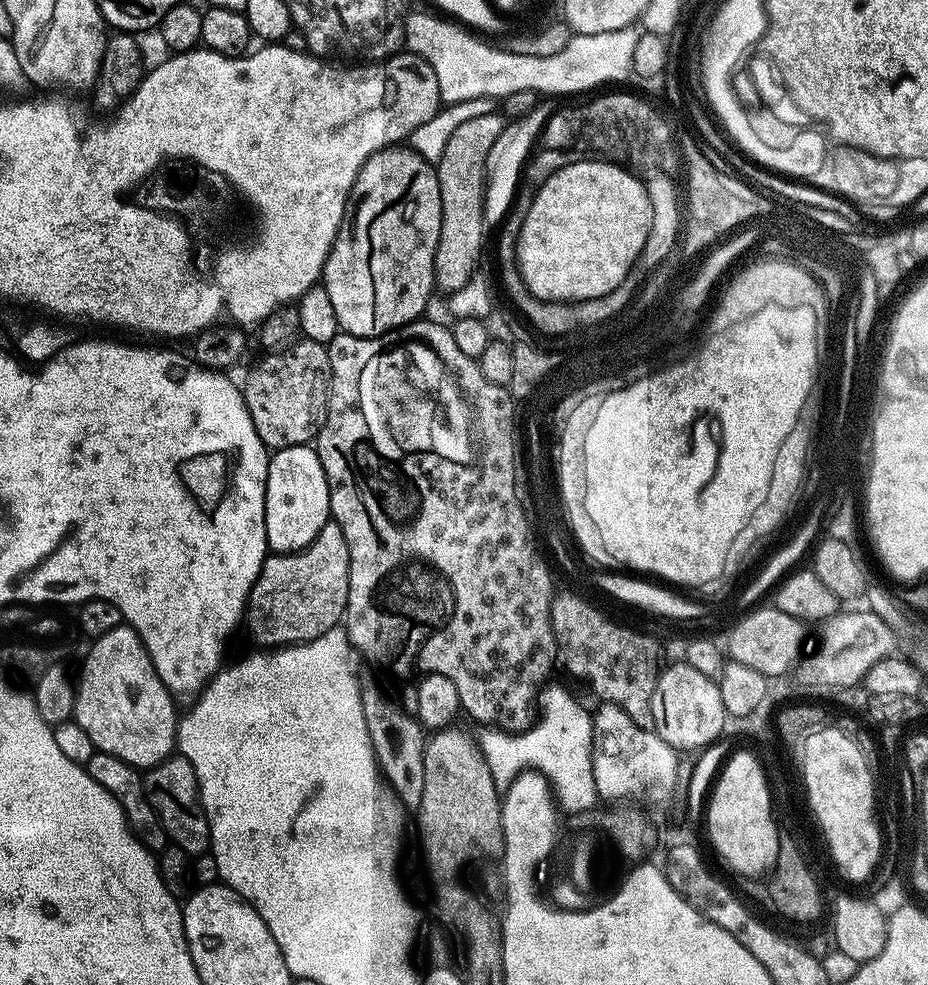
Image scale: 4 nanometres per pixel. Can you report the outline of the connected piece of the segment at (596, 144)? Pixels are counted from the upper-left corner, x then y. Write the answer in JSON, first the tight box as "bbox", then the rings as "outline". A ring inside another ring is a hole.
{"bbox":[541,90,678,176],"outline":[[[620,90],[601,93],[586,104],[557,109],[544,125],[541,145],[575,148],[579,155],[619,164],[639,176],[671,175],[678,164],[678,152],[669,124],[645,97],[616,91]]]}

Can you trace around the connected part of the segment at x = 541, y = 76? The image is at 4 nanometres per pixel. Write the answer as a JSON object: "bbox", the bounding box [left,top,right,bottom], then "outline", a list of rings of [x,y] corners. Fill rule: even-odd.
{"bbox":[404,10,641,105],"outline":[[[416,10],[409,11],[404,18],[404,44],[407,51],[411,52],[413,56],[421,56],[424,63],[427,64],[430,70],[434,70],[434,78],[438,82],[438,90],[440,91],[440,99],[445,105],[457,104],[458,102],[466,102],[470,98],[482,98],[483,96],[491,96],[493,98],[503,98],[515,91],[532,90],[539,94],[543,94],[548,98],[561,98],[560,96],[568,96],[571,92],[588,92],[591,88],[603,89],[603,84],[614,84],[616,86],[619,80],[628,80],[632,74],[632,62],[634,60],[634,45],[638,42],[641,34],[639,27],[633,26],[631,28],[623,28],[622,30],[606,30],[606,34],[582,34],[581,36],[572,34],[569,35],[566,46],[562,46],[562,50],[558,50],[558,54],[546,54],[545,56],[531,56],[530,54],[514,54],[509,52],[507,47],[500,46],[495,48],[492,44],[487,44],[487,39],[481,38],[475,31],[469,30],[467,27],[461,26],[459,23],[453,22],[451,19],[445,18],[440,14],[433,14],[431,16],[428,12],[416,12]]]}

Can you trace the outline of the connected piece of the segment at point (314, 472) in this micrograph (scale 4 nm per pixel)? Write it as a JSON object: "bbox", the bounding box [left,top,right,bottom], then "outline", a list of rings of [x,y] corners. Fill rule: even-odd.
{"bbox":[266,444,330,554],"outline":[[[307,444],[277,448],[271,453],[266,478],[266,538],[269,549],[276,554],[295,554],[313,547],[320,536],[320,531],[330,524],[330,486],[322,470],[315,447]]]}

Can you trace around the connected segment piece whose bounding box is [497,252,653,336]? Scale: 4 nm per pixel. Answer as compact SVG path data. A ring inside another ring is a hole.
M644 253L638 254L638 258L634 260L634 264L627 272L626 277L614 288L610 294L605 296L599 296L596 300L584 300L581 301L575 310L566 304L553 304L551 301L544 301L536 298L526 288L524 280L521 278L520 269L516 260L510 260L510 256L502 256L497 259L498 267L500 267L500 280L502 286L509 298L509 300L515 304L517 310L542 334L548 336L552 334L563 333L563 326L566 321L572 318L574 315L581 319L584 328L592 328L601 324L612 317L616 318L621 315L620 306L628 300L632 288L636 286L636 282L642 279L642 276L649 276L653 273L653 268L644 268Z

